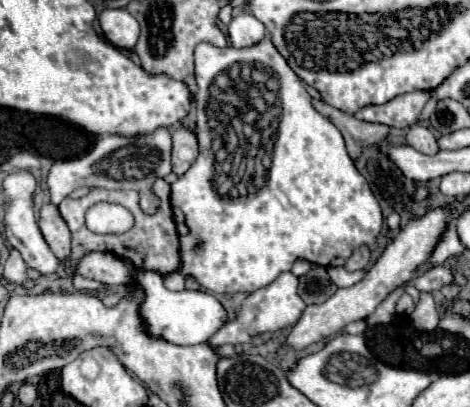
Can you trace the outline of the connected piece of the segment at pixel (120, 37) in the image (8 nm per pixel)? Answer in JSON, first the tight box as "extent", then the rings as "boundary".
{"extent":[99,10,139,48],"boundary":[[[103,10],[99,14],[103,36],[119,48],[133,48],[139,38],[139,22],[127,10]]]}

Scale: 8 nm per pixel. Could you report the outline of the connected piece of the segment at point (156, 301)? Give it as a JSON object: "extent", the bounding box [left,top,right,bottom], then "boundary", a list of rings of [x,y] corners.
{"extent":[135,272,227,344],"boundary":[[[137,272],[135,280],[145,288],[145,300],[139,306],[139,316],[143,318],[143,326],[147,334],[157,338],[167,338],[171,344],[201,344],[207,342],[225,322],[227,314],[221,302],[201,290],[183,290],[183,292],[171,292],[163,286],[163,280],[155,272]]]}

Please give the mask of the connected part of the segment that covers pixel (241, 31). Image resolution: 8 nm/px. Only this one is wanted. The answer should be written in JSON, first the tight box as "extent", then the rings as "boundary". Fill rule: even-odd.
{"extent":[229,12,265,48],"boundary":[[[241,12],[229,24],[229,38],[235,48],[247,48],[265,38],[265,26],[249,12]]]}

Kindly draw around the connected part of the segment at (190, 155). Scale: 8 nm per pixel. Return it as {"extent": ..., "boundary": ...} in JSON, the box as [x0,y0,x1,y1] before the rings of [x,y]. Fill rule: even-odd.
{"extent":[173,128,197,176],"boundary":[[[177,128],[173,134],[173,172],[177,176],[185,174],[189,170],[189,166],[195,162],[197,158],[197,138],[193,132],[189,132],[187,128]]]}

